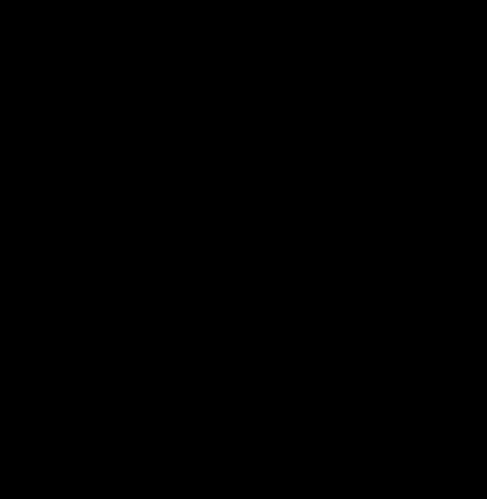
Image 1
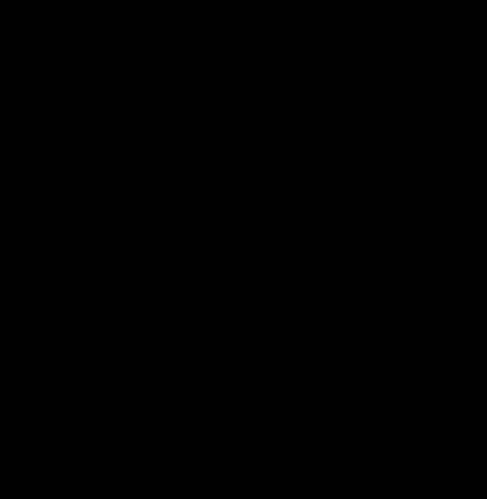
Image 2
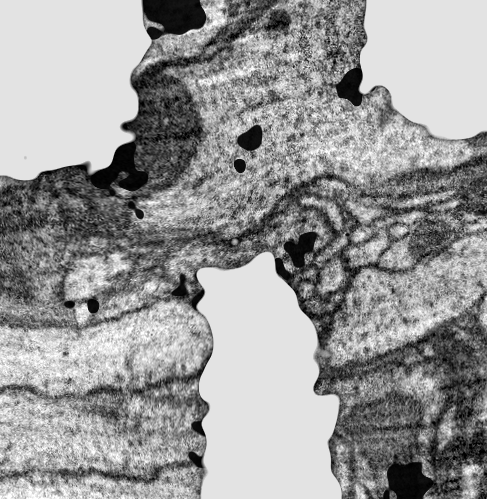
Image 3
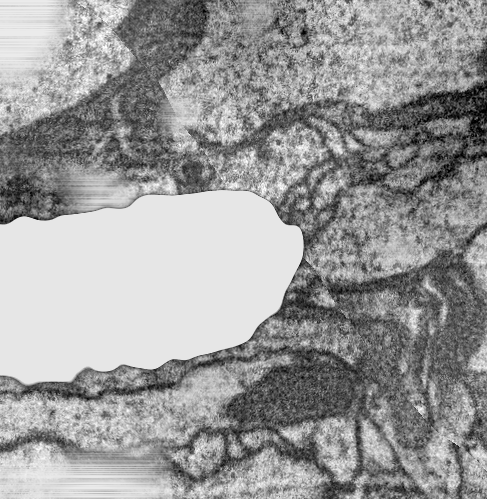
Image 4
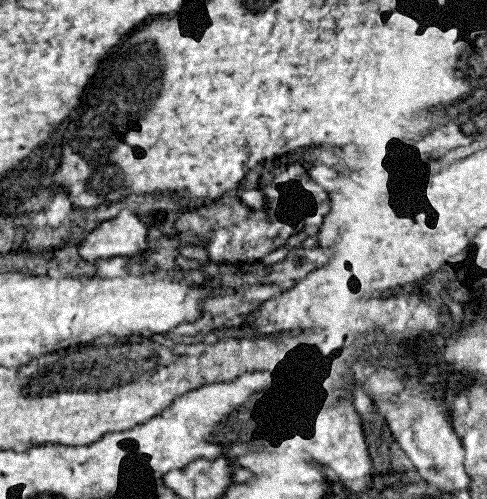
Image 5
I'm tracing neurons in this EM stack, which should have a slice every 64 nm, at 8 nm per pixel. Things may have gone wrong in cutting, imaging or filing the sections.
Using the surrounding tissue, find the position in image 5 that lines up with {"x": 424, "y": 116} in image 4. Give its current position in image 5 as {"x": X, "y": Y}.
{"x": 416, "y": 120}

